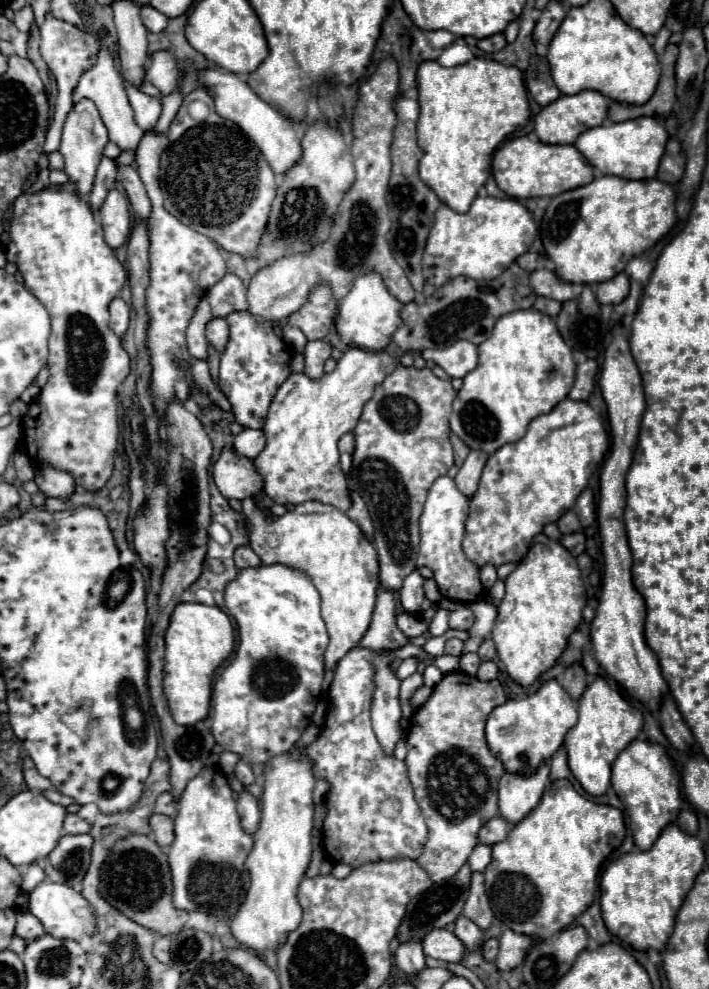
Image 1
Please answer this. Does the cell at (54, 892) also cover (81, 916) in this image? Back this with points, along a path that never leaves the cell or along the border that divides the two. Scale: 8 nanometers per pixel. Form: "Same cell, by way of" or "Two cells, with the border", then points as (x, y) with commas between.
Same cell, by way of (75, 921)

